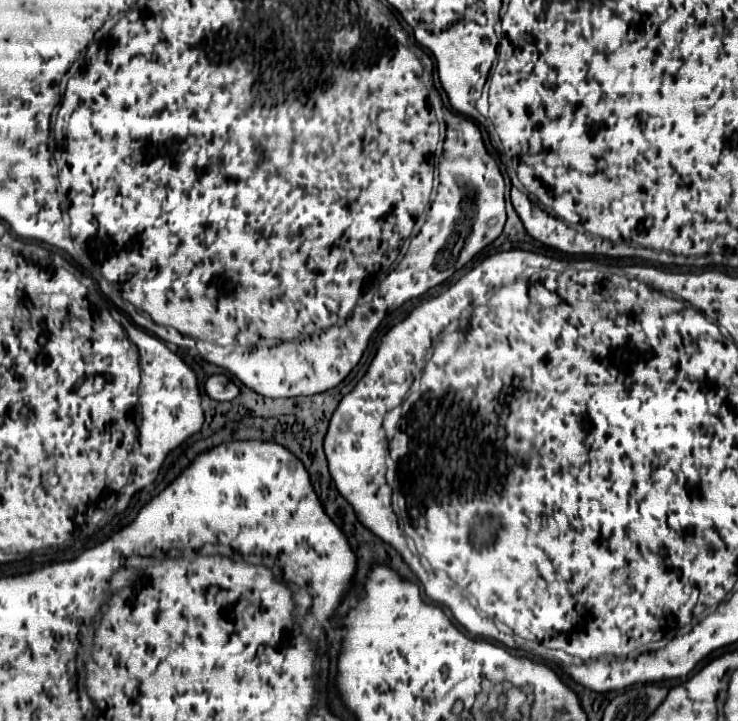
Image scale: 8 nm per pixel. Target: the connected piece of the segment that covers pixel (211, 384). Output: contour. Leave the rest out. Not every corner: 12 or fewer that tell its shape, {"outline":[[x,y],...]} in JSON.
{"outline":[[226,375],[206,381],[208,397],[232,401],[240,393],[238,385]]}

